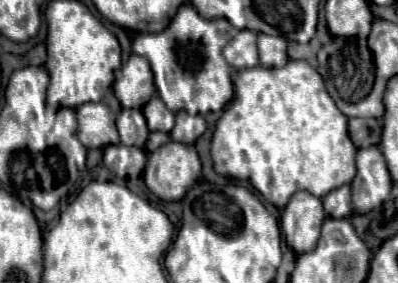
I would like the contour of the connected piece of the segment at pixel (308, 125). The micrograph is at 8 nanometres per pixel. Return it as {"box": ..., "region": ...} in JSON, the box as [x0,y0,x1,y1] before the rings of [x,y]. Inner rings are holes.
{"box":[211,61,357,209],"region":[[[289,61],[285,67],[279,67],[279,69],[265,69],[265,67],[243,69],[235,77],[235,97],[231,101],[233,103],[225,109],[225,113],[217,121],[217,127],[215,127],[211,141],[211,159],[214,169],[219,175],[227,175],[227,177],[241,179],[241,181],[251,181],[251,185],[269,203],[273,203],[277,209],[283,209],[295,191],[305,189],[305,191],[309,191],[315,197],[323,197],[323,195],[327,195],[327,191],[333,191],[335,187],[341,187],[343,183],[351,183],[351,179],[355,177],[355,153],[357,153],[357,149],[351,143],[349,133],[347,133],[347,117],[337,109],[335,101],[327,95],[327,89],[325,89],[325,83],[323,83],[321,75],[309,63],[305,63],[305,61]]]}

